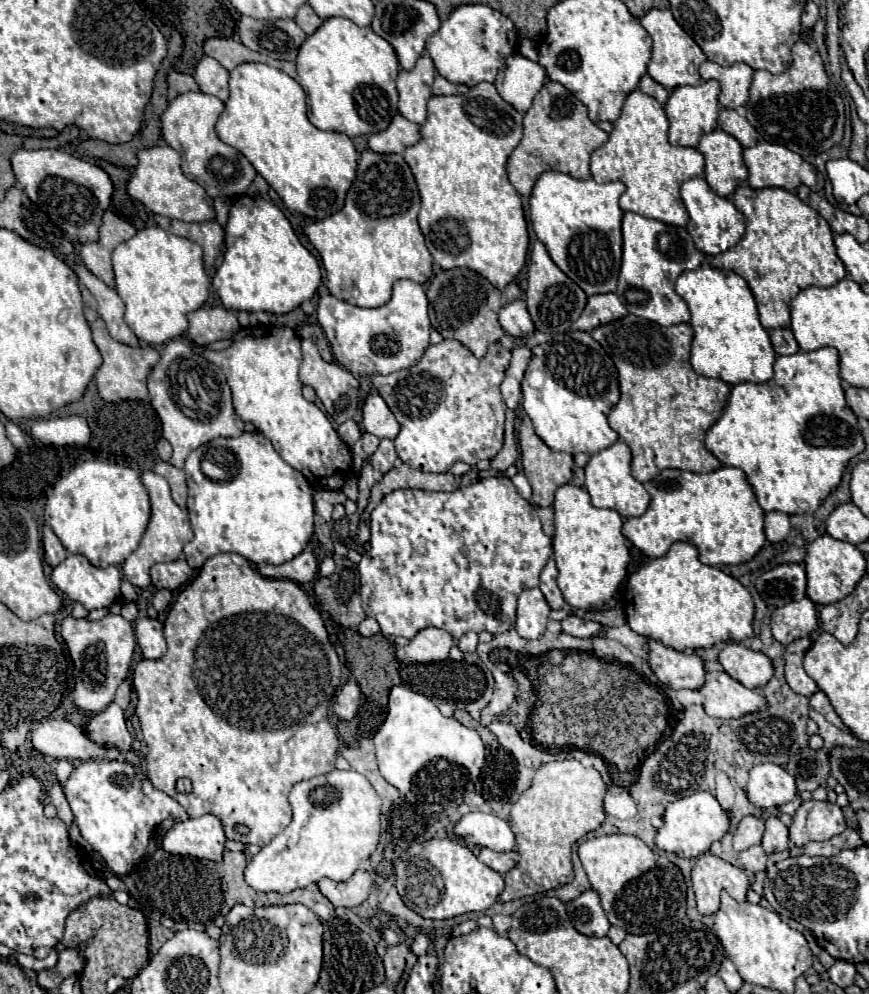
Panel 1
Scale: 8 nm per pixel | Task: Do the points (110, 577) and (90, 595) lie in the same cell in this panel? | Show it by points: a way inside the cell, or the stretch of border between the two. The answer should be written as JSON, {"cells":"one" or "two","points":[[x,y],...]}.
{"cells":"one","points":[[104,593]]}

